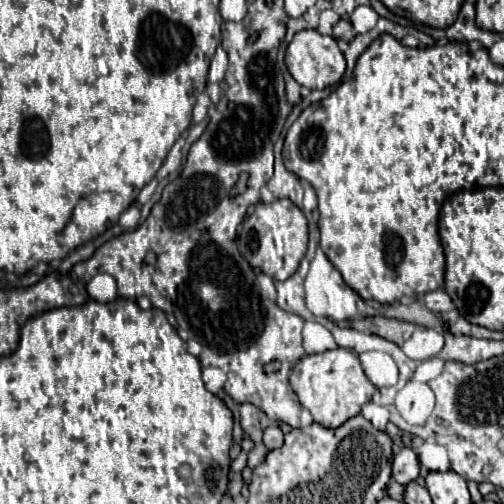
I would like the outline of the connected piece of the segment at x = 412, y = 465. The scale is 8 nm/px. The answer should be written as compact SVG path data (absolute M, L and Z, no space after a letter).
M402 448L392 458L392 478L398 484L408 484L408 480L416 480L420 472L418 456L412 448Z

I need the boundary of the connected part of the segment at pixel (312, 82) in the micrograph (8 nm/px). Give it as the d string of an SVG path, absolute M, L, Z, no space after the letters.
M302 30L288 44L286 68L300 86L306 86L310 90L324 90L340 82L346 70L346 60L332 36L322 36L318 30Z

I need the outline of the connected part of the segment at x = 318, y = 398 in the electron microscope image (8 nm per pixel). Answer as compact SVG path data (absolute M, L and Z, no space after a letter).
M346 348L304 356L290 370L290 386L298 394L300 404L310 410L314 420L326 428L338 428L348 418L360 414L360 408L376 394L374 384L366 378L358 354Z

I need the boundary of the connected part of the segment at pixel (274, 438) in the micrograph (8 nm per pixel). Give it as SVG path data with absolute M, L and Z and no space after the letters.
M270 426L264 430L264 444L268 450L274 450L274 448L280 448L284 442L284 434L278 426Z

